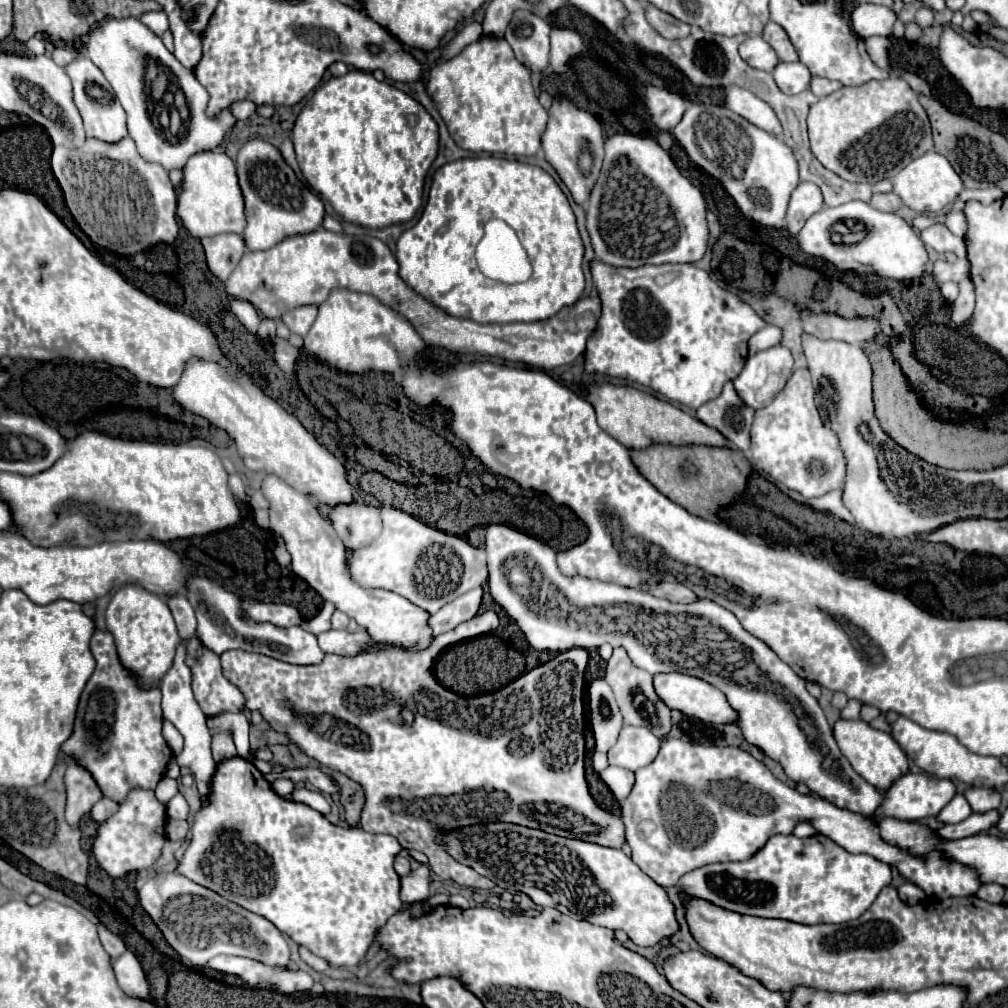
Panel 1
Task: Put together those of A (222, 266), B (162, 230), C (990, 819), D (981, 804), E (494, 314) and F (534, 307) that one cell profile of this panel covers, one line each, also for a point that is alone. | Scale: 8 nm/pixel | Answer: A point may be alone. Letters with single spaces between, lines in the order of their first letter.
A
B
C
D
E F

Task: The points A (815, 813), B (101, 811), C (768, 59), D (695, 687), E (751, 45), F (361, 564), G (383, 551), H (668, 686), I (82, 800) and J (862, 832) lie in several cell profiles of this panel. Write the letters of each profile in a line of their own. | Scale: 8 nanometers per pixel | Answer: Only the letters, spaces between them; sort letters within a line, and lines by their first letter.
A J
B
C E
D H
F G
I

